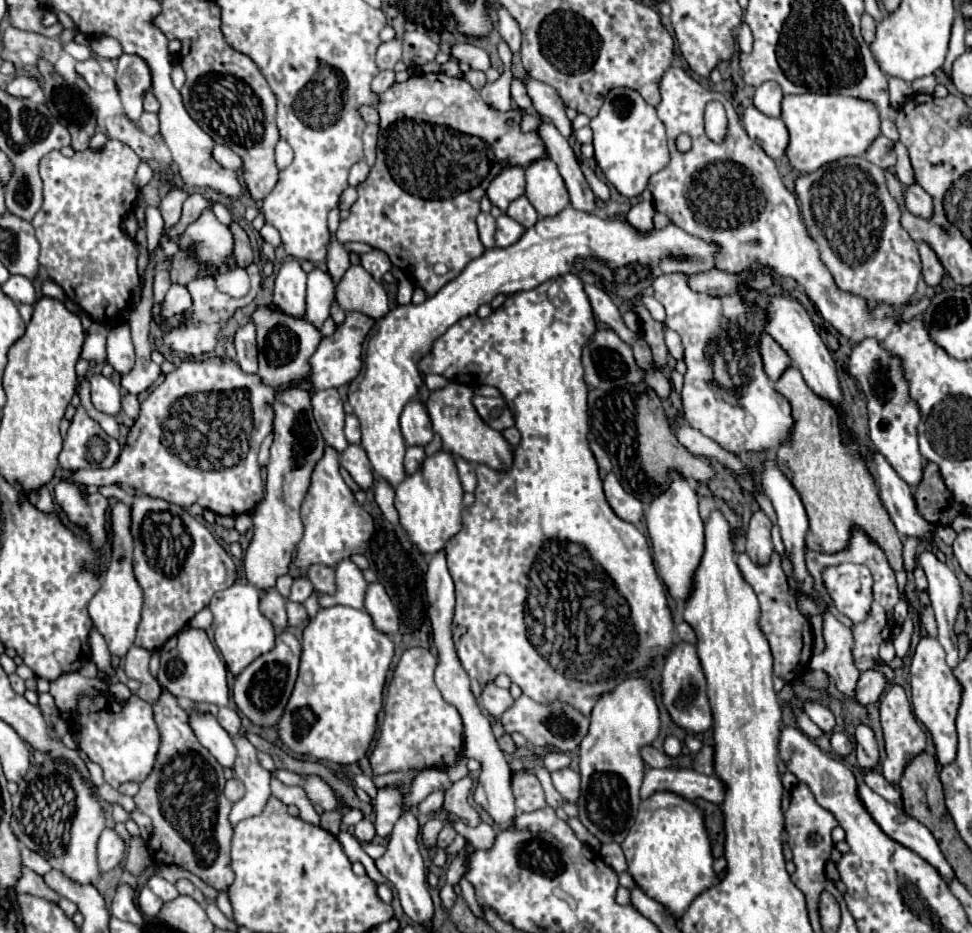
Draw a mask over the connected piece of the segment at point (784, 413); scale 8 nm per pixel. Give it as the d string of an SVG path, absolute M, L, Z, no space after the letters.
M662 274L654 280L654 298L664 306L664 324L678 332L684 346L684 360L688 372L684 374L682 406L686 422L702 432L704 436L718 442L728 452L766 452L776 448L780 442L790 438L792 414L788 400L774 390L770 378L762 370L762 360L758 354L758 336L762 334L762 314L750 310L750 306L734 306L734 302L722 302L722 298L706 298L690 290L686 274Z

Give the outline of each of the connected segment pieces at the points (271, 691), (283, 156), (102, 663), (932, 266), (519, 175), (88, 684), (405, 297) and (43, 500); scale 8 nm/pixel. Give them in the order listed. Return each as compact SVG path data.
M282 630L276 636L276 646L268 652L256 658L238 678L234 684L234 700L238 708L254 722L260 726L276 726L278 718L282 716L282 710L292 694L296 676L298 676L298 664L300 664L300 654L302 646L300 640L288 632Z
M280 140L276 144L276 164L280 170L284 170L292 162L292 148L288 146L286 140Z
M96 628L90 630L88 634L88 644L90 644L90 652L92 652L92 658L98 666L98 670L104 670L108 674L114 674L112 666L110 666L110 652L108 652L108 646L104 642L104 638L98 634Z
M926 242L918 244L918 252L920 252L920 258L922 258L922 276L924 276L926 284L938 286L940 280L942 280L942 274L944 274L944 268L942 268L938 256L934 254L934 250Z
M518 166L506 168L498 178L494 178L486 196L490 198L490 202L494 206L498 206L502 212L506 212L508 204L524 194L524 182L526 180L524 180L522 168L518 168Z
M62 674L54 682L50 682L50 694L60 712L74 710L78 694L100 694L100 692L108 692L108 684L98 678Z
M404 278L398 282L398 304L404 306L404 304L410 304L410 298L412 298L412 292L414 292L414 282L410 278Z
M42 488L42 490L40 490L40 500L38 500L36 508L42 510L42 512L46 512L46 514L56 512L56 508L54 508L54 500L52 500L52 494L48 492L48 488Z

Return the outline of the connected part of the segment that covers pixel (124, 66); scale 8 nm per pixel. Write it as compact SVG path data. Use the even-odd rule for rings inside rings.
M122 54L118 58L116 86L124 112L130 120L138 122L142 110L142 100L148 90L152 90L152 74L148 64L136 54Z

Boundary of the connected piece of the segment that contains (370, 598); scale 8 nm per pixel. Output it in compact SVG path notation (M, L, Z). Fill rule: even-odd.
M370 584L366 592L366 612L370 614L376 630L384 634L398 632L398 612L394 604L390 602L386 590L382 584Z

